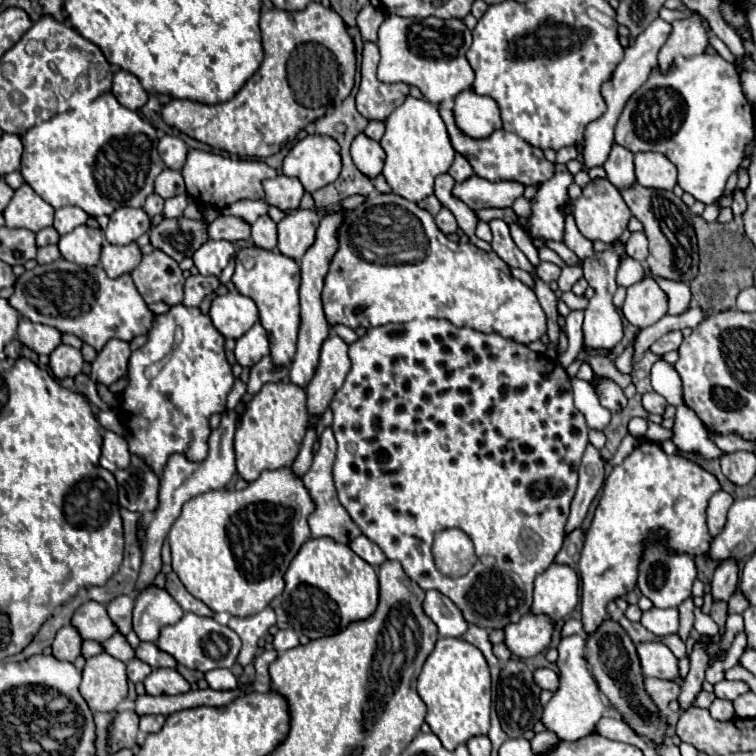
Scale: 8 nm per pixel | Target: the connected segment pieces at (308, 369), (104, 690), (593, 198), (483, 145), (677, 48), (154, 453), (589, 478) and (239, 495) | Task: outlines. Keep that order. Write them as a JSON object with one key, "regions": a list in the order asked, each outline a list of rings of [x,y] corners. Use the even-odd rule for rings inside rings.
{"regions":[[[[339,210],[339,212],[325,212],[325,216],[321,218],[319,230],[317,230],[317,238],[315,244],[305,252],[303,260],[301,260],[301,290],[299,290],[299,300],[301,300],[301,328],[299,328],[299,342],[297,342],[297,354],[291,362],[291,370],[289,370],[289,380],[301,388],[305,388],[309,384],[309,380],[313,378],[313,372],[317,370],[319,364],[319,354],[321,354],[321,344],[325,342],[325,336],[329,336],[329,324],[325,320],[323,314],[323,306],[321,306],[321,290],[323,290],[323,282],[329,270],[329,264],[337,252],[337,228],[341,226],[341,220],[345,220],[345,212],[347,210]]],[[[105,652],[87,658],[79,692],[93,712],[113,712],[127,696],[125,664]]],[[[595,180],[595,182],[589,182],[585,188],[583,188],[583,194],[579,200],[573,202],[573,218],[577,222],[577,228],[579,232],[591,240],[591,242],[605,242],[605,244],[611,244],[613,240],[617,240],[623,230],[627,228],[627,222],[631,218],[631,212],[627,208],[627,204],[623,202],[619,190],[609,182],[609,180]]],[[[439,108],[439,112],[441,112],[441,116],[443,116],[445,124],[447,124],[453,148],[461,156],[465,156],[469,160],[469,164],[473,166],[477,176],[481,176],[485,180],[517,180],[523,186],[535,186],[535,184],[541,184],[541,182],[549,180],[555,174],[555,168],[545,158],[543,150],[541,148],[533,148],[531,144],[525,144],[525,140],[521,140],[517,134],[497,130],[497,132],[493,132],[485,140],[471,140],[471,138],[467,138],[465,134],[461,134],[457,130],[457,126],[453,122],[453,112],[451,110]]],[[[691,12],[689,18],[671,22],[671,26],[673,30],[659,52],[659,68],[663,72],[671,66],[673,58],[697,56],[709,48],[709,30],[697,12]]],[[[175,304],[165,314],[155,314],[147,332],[147,342],[129,358],[127,386],[121,392],[121,412],[131,428],[129,450],[137,454],[157,476],[175,452],[185,452],[189,460],[205,460],[209,446],[209,416],[225,412],[227,396],[233,388],[233,370],[225,358],[225,336],[199,308]],[[155,366],[155,374],[149,374]]],[[[587,446],[583,454],[583,462],[579,466],[579,488],[571,502],[571,514],[567,520],[567,532],[579,528],[587,516],[589,504],[597,496],[599,488],[605,480],[605,462],[601,458],[601,452],[595,446]]],[[[287,466],[273,472],[263,472],[245,490],[209,490],[193,496],[183,504],[181,516],[175,520],[169,532],[173,570],[185,588],[195,598],[203,600],[213,612],[229,612],[233,616],[257,614],[283,592],[283,576],[291,560],[311,538],[307,522],[309,512],[313,512],[313,498],[309,496],[303,478],[293,476]]]]}

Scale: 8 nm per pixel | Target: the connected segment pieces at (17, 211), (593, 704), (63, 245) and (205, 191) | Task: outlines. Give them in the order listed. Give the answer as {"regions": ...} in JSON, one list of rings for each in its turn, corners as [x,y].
{"regions":[[[[23,184],[15,190],[13,200],[5,208],[5,224],[9,228],[27,228],[31,232],[39,232],[53,224],[55,208],[47,204],[29,184]]],[[[567,636],[559,642],[557,646],[559,650],[559,680],[561,686],[559,690],[553,694],[553,698],[549,700],[549,704],[543,710],[543,722],[547,726],[547,730],[555,732],[559,736],[559,740],[579,740],[587,734],[591,734],[595,730],[595,724],[599,722],[599,718],[605,712],[605,704],[601,702],[599,694],[597,694],[597,686],[595,680],[591,678],[591,674],[587,672],[587,660],[585,660],[585,638],[583,636]]],[[[77,226],[73,232],[63,234],[59,240],[59,252],[65,260],[79,266],[97,266],[103,244],[103,232],[89,226]]],[[[189,150],[187,162],[181,170],[187,186],[187,194],[199,202],[223,210],[223,204],[229,206],[237,200],[263,200],[265,192],[261,182],[265,178],[273,178],[277,172],[269,168],[263,160],[233,160],[229,156],[221,156],[215,152]]]]}

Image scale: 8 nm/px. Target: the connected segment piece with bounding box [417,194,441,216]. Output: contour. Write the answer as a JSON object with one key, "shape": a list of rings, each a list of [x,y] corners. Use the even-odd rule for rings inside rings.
{"shape":[[[431,194],[431,196],[427,196],[427,198],[423,198],[423,200],[419,200],[419,202],[417,202],[417,206],[419,206],[419,208],[425,208],[425,210],[427,210],[429,214],[433,214],[433,216],[441,210],[441,202],[439,202],[433,194]]]}

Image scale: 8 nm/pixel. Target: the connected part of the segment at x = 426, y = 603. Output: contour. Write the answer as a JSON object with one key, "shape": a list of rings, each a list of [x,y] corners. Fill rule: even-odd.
{"shape":[[[427,590],[423,600],[423,612],[439,630],[439,636],[463,636],[467,622],[463,620],[461,610],[441,592]]]}

